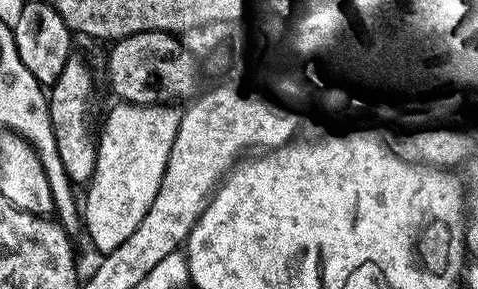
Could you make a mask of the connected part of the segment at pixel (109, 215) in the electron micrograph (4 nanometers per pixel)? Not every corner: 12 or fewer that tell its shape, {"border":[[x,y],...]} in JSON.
{"border":[[115,102],[81,204],[99,254],[141,226],[180,109]]}

